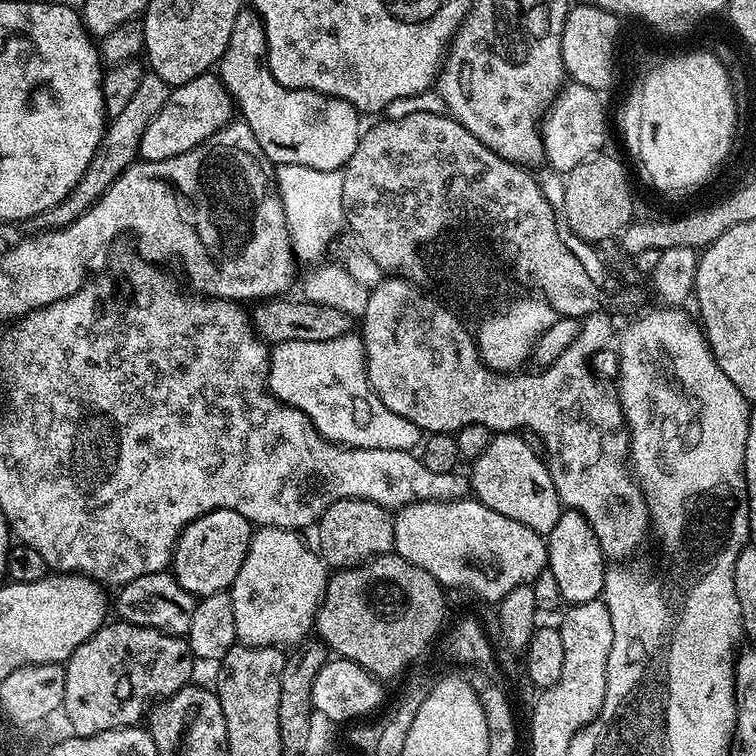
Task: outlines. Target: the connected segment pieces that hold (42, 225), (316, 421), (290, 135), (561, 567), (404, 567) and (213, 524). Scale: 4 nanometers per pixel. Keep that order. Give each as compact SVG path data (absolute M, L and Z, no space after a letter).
M151 70L145 71L138 91L131 96L130 102L122 110L122 114L113 116L107 121L104 137L94 150L94 158L90 158L90 164L86 166L86 170L80 181L74 186L74 190L70 190L70 194L66 194L66 198L62 198L62 202L58 202L50 210L32 217L30 224L31 227L34 226L33 229L36 232L65 228L67 224L74 222L74 218L82 218L82 214L86 214L86 210L90 210L90 206L94 206L94 202L98 202L98 198L102 198L102 194L106 194L108 187L131 164L137 163L142 134L146 134L146 126L150 126L150 122L154 122L158 110L162 110L162 106L166 106L169 91L170 85L162 82L162 78L158 78L158 74L154 74Z
M349 334L330 342L282 342L271 345L268 357L268 391L282 404L302 410L320 435L333 444L360 449L402 449L413 451L420 438L419 429L400 415L383 406L369 386L364 365L364 342L359 335Z
M242 10L234 18L234 31L220 59L218 75L232 96L239 119L254 130L265 161L334 172L350 162L362 135L361 113L345 100L313 98L310 90L287 88L277 82L268 69L266 30L256 12Z
M571 510L561 511L554 530L546 533L548 542L547 571L554 574L558 581L560 599L565 605L581 604L601 599L604 591L604 574L606 557L602 546L598 546L598 538L594 538L594 530L590 530L590 522L582 514Z
M395 554L375 556L372 560L355 564L353 568L342 568L329 575L324 599L316 612L314 632L320 635L317 636L319 643L329 653L339 659L354 662L372 676L387 682L391 676L398 675L411 660L418 659L432 639L437 639L441 631L440 623L444 620L444 595L446 592L442 585L433 576L426 574L426 570L414 566L414 562L406 562L406 558Z
M219 508L199 516L182 530L172 549L170 571L190 595L203 598L231 589L234 578L246 558L248 543L252 540L253 525L234 510Z

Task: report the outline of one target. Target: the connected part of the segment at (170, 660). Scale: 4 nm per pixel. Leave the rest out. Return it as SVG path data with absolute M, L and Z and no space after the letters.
M105 622L93 636L86 638L63 665L64 703L62 716L68 719L71 731L77 736L96 736L105 728L136 726L145 719L153 702L175 694L191 681L194 657L183 636L171 636L146 626L123 622Z

